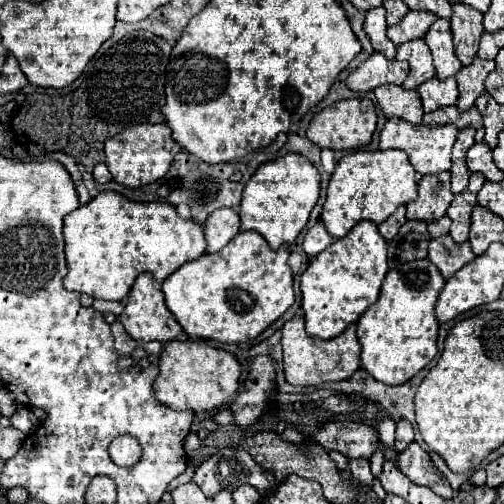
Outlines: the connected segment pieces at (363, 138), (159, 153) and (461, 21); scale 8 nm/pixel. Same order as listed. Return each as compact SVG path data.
M349 98L349 100L339 100L323 108L319 114L315 114L315 118L307 128L307 138L319 148L343 150L343 152L359 150L371 142L375 126L377 126L377 112L373 102L367 98Z
M137 124L105 142L105 156L107 156L105 164L115 182L129 188L137 188L143 184L157 182L167 174L173 162L173 146L175 140L171 138L171 128L167 124Z
M453 4L451 30L455 40L455 56L461 64L471 64L477 56L479 38L483 34L483 14L467 4Z

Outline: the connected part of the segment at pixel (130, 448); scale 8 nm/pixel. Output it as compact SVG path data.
M125 434L115 438L109 444L109 455L115 464L131 467L141 458L142 448L136 438Z

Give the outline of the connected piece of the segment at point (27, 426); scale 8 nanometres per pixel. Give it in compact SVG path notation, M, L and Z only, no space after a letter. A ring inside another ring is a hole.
M21 408L11 416L11 426L19 428L21 432L29 434L33 428L37 428L41 424L39 418L35 418L35 414L29 408Z

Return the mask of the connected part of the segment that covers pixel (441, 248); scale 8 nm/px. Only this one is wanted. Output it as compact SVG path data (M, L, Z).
M439 236L429 242L429 260L439 268L439 272L449 280L459 268L475 258L469 242L459 246L449 236Z

